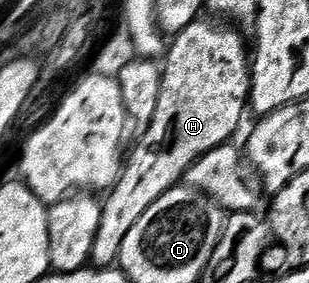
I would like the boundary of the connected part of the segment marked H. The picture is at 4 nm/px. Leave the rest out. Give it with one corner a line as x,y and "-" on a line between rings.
192,21
182,33
176,34
163,57
163,87
159,91
159,107
151,123
140,134
133,154
124,160
121,178
108,190
99,215
99,231
95,235
95,247
91,247
90,262
97,267
113,267
121,260
123,239
127,239
131,227
139,223
143,211
155,203
167,191
178,188
184,182
185,172
207,151
229,142
239,124
239,119
249,105
251,84
251,53
245,50
245,41
236,28
228,24
216,25
213,21

